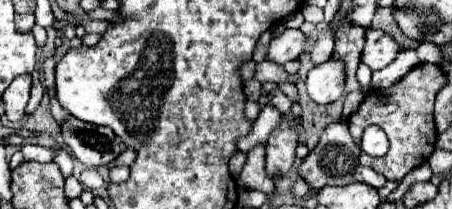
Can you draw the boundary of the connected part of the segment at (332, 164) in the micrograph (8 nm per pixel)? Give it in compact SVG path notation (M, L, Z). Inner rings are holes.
M338 121L338 123L332 123L326 127L326 131L322 133L320 137L320 143L316 145L316 149L302 161L300 165L300 177L308 181L310 187L314 189L322 189L324 185L348 185L348 183L366 183L370 187L384 187L386 185L386 177L376 173L374 169L370 167L362 167L358 161L356 161L356 151L360 151L354 141L352 141L352 135L348 131L348 125Z

